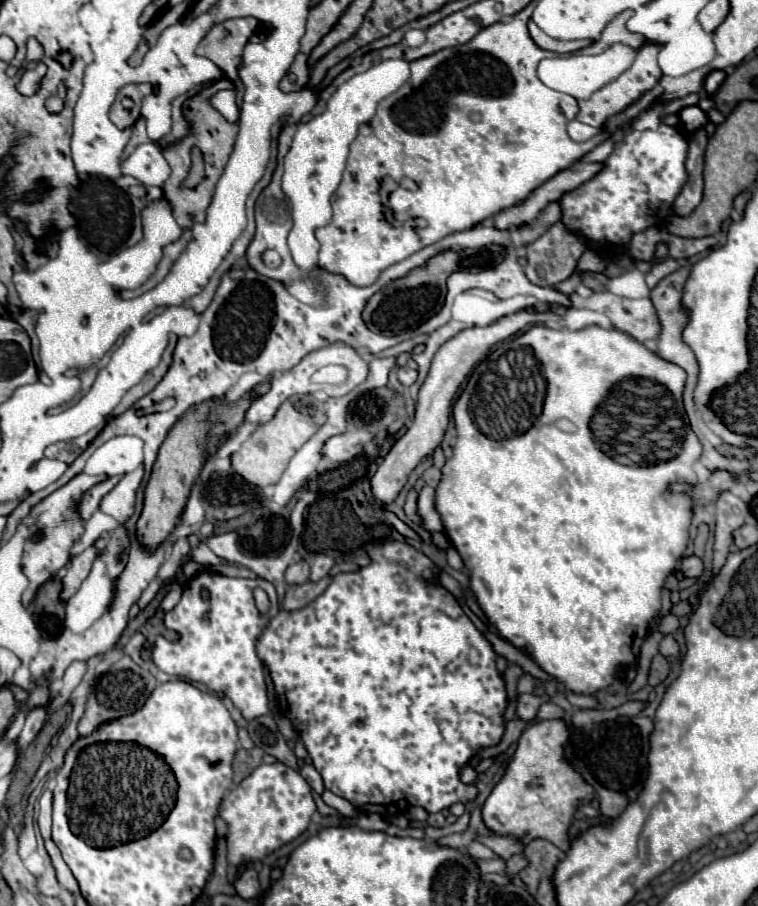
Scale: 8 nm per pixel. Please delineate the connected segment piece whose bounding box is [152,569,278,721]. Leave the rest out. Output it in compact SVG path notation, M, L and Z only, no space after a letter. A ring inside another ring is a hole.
M206 569L190 579L190 583L182 593L180 603L164 617L166 629L180 633L180 641L170 643L162 635L158 635L156 647L152 651L152 661L156 663L158 669L162 669L168 675L202 683L210 691L226 695L234 703L234 707L242 713L242 717L246 721L252 721L270 711L264 665L256 653L256 641L260 639L270 619L276 617L276 613L278 613L278 596L270 581L224 577L216 571ZM202 587L210 591L208 603L200 597ZM256 587L262 587L270 597L268 615L260 615L254 605L252 591Z

